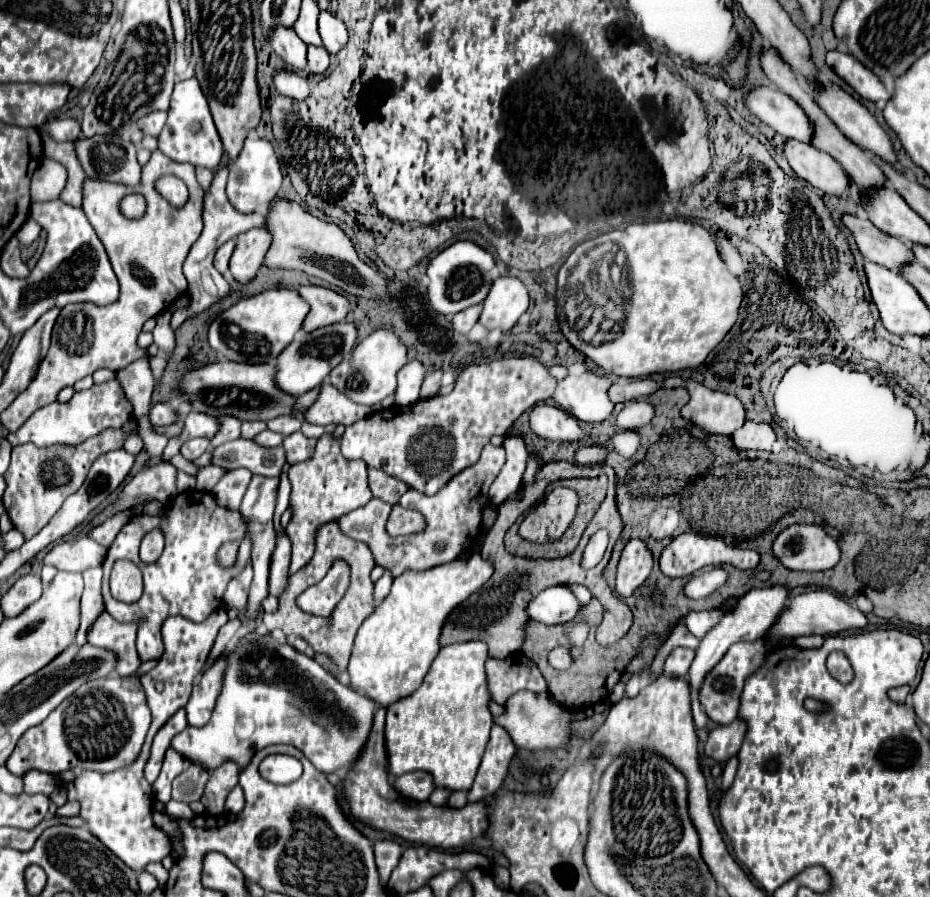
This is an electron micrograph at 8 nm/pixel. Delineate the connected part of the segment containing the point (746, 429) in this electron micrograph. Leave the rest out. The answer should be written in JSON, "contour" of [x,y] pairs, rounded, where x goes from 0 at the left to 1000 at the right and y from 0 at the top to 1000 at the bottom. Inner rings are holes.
{"contour":[[[802,468],[800,475],[787,484],[787,493],[794,502],[830,502],[834,484],[824,470]]]}

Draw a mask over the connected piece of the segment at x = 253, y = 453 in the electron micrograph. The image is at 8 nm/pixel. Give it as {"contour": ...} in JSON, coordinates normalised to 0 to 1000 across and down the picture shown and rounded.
{"contour":[[[256,488],[230,499],[228,517],[245,524],[265,522],[280,531],[301,531],[303,520],[308,517],[308,506],[303,497],[282,499],[271,491]]]}

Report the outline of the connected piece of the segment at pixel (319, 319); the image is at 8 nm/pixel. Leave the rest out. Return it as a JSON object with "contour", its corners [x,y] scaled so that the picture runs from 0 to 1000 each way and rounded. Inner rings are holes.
{"contour":[[[323,319],[320,326],[333,339],[333,350],[325,363],[327,370],[338,370],[346,363],[368,359],[376,346],[376,337],[359,323],[344,319]]]}

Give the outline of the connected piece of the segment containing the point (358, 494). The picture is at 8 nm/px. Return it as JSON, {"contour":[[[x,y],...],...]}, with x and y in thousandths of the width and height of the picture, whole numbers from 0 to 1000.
{"contour":[[[348,484],[342,491],[340,504],[333,513],[314,517],[310,531],[314,540],[314,551],[312,551],[314,577],[308,586],[308,595],[314,604],[314,624],[310,640],[316,640],[318,635],[323,635],[333,627],[338,618],[338,595],[342,586],[346,586],[353,580],[363,580],[372,571],[378,571],[396,562],[400,548],[396,544],[394,517],[389,513],[370,511],[366,504],[366,491],[361,491],[357,484]]]}

